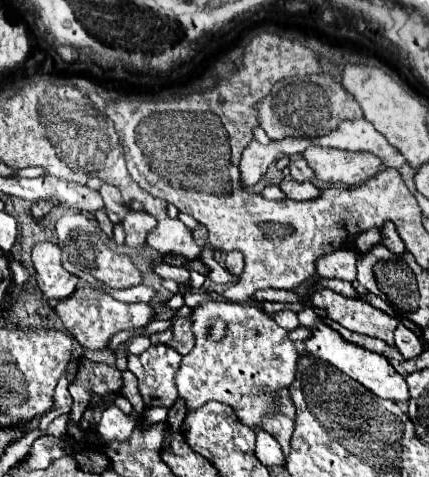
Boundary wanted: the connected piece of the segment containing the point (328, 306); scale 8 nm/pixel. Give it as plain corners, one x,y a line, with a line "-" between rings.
317,290
311,296
311,304
319,310
325,310
331,320
345,326
351,332
379,338
393,346
393,332
397,328
397,318
373,308
371,304
359,298
345,298
333,290

